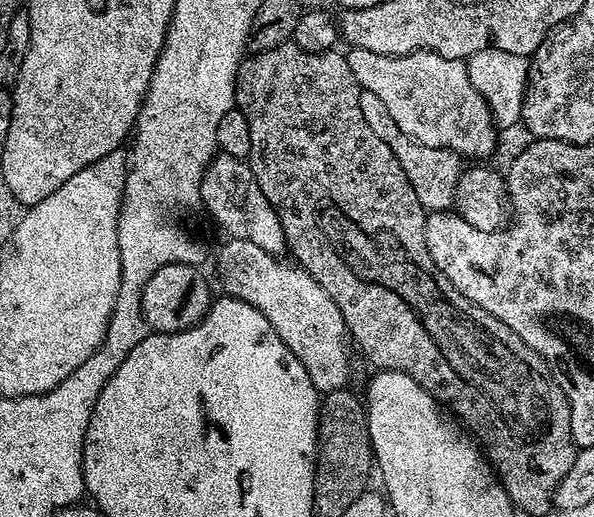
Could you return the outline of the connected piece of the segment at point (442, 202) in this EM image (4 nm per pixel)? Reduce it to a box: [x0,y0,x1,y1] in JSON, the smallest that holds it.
[360,91,464,212]

